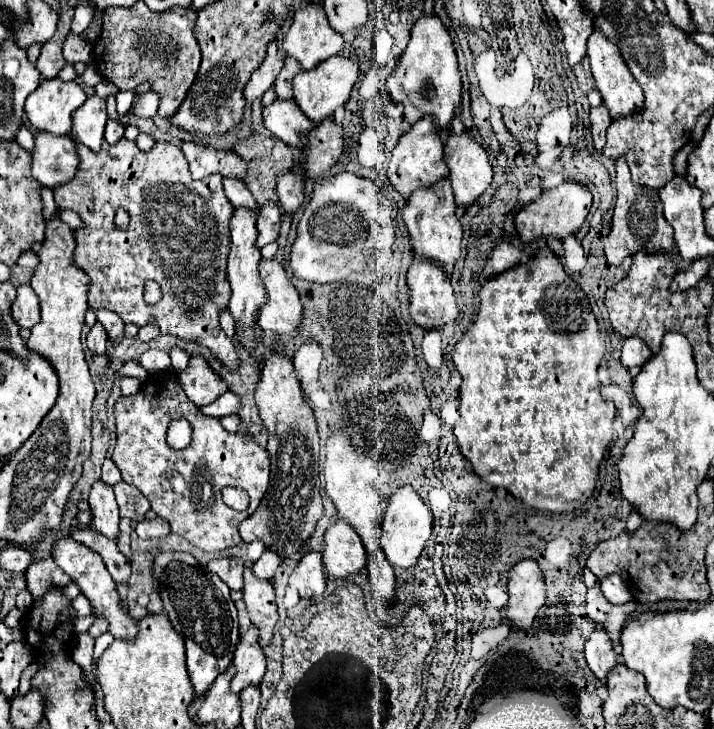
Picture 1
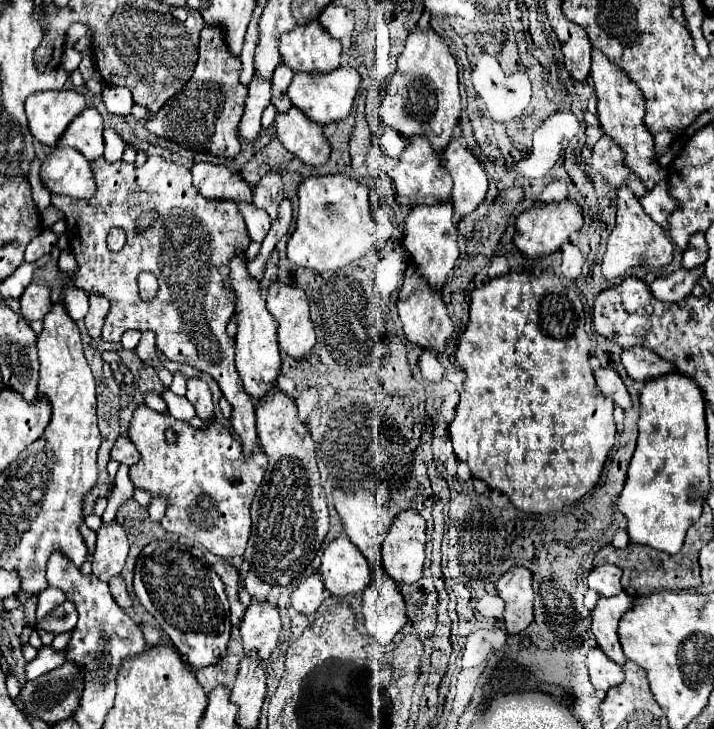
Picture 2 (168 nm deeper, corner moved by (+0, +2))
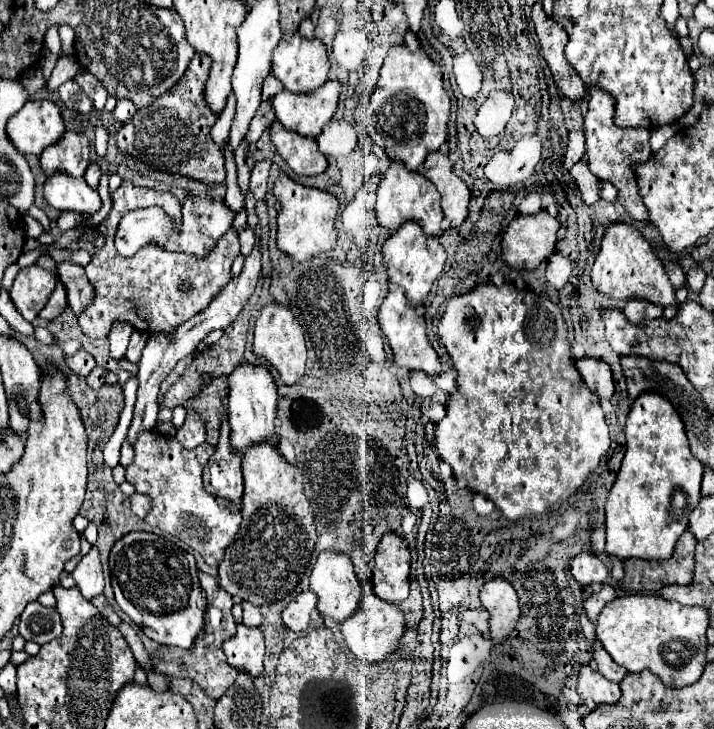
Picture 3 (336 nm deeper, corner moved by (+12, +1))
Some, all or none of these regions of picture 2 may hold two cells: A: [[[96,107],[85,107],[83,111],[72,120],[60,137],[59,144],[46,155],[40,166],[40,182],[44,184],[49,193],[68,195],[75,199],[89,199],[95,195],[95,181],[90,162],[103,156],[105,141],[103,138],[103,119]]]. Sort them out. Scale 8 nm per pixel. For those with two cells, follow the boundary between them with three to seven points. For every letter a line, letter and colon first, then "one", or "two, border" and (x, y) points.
A: two, border (58, 146), (72, 146), (76, 148), (89, 162)

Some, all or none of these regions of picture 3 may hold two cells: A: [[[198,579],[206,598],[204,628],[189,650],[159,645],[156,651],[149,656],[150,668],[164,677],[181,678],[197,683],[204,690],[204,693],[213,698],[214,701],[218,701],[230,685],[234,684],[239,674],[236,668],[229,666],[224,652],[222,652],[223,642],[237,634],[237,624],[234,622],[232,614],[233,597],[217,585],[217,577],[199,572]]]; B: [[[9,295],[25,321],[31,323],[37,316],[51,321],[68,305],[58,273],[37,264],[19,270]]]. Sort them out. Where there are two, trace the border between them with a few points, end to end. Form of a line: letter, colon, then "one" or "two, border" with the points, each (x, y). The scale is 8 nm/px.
A: one
B: two, border (58, 282), (46, 303), (37, 313), (38, 315)

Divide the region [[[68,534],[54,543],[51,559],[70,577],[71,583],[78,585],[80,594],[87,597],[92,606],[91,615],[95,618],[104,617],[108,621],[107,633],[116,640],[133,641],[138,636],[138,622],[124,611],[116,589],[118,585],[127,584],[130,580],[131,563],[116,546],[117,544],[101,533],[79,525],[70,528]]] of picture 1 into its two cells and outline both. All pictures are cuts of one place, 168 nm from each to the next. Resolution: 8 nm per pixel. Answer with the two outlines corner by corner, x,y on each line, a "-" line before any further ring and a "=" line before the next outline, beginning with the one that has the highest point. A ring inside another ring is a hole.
74,526
69,529
69,537
77,543
84,544
85,547
98,553
104,560
105,569
118,585
127,584
131,577
131,563
122,554
117,544
101,533
87,530
84,526
=
72,537
61,538
52,547
51,559
56,562
61,571
70,577
71,583
76,583
80,588
80,594
85,595
91,603
91,615
95,618
104,617
108,621
108,632
114,639
133,641
138,636
138,622
120,605
120,595
117,591
117,583
105,569
104,560
98,553
92,551
84,544
77,543

